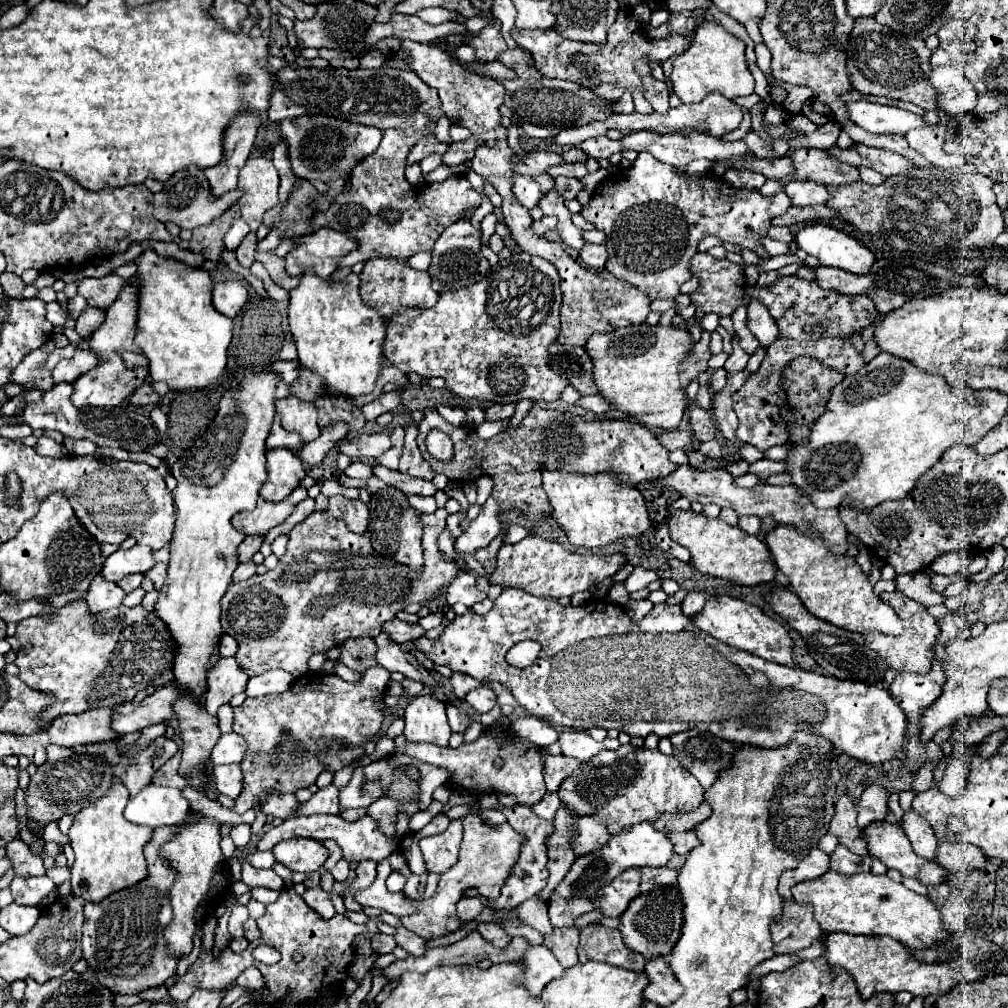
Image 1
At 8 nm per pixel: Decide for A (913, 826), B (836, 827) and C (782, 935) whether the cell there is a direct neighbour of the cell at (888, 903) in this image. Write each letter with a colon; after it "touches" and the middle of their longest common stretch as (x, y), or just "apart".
A: apart
B: apart
C: touches (813, 913)

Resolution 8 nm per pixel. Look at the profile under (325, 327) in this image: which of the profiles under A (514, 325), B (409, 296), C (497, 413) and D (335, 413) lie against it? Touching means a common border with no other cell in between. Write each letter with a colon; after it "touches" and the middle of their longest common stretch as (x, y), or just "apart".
A: touches (385, 338)
B: touches (367, 302)
C: apart
D: touches (340, 394)

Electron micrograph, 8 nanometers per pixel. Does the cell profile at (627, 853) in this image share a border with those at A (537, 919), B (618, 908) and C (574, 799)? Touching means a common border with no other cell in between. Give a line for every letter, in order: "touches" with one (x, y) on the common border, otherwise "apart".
A: touches (548, 915)
B: touches (612, 881)
C: touches (634, 825)

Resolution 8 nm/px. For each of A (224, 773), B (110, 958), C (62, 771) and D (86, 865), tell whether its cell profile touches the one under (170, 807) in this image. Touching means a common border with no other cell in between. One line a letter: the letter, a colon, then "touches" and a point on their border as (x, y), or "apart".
A: apart
B: touches (167, 825)
C: touches (141, 790)
D: touches (131, 821)

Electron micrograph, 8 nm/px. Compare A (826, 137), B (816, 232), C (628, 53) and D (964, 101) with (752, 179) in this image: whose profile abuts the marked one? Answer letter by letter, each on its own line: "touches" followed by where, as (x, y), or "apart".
A: apart
B: apart
C: apart
D: apart

